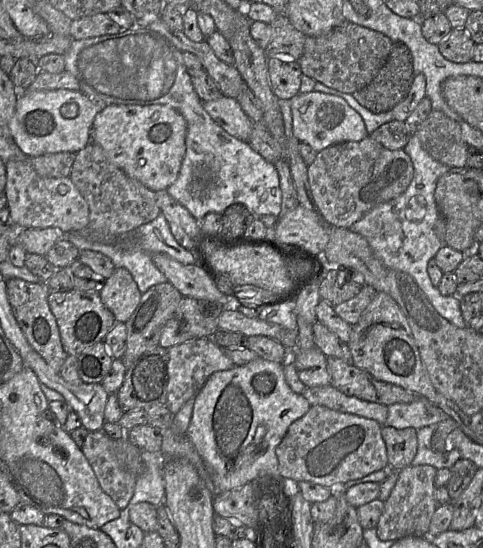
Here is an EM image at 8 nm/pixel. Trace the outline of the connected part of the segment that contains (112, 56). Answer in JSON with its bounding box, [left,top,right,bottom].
[64,20,282,222]

